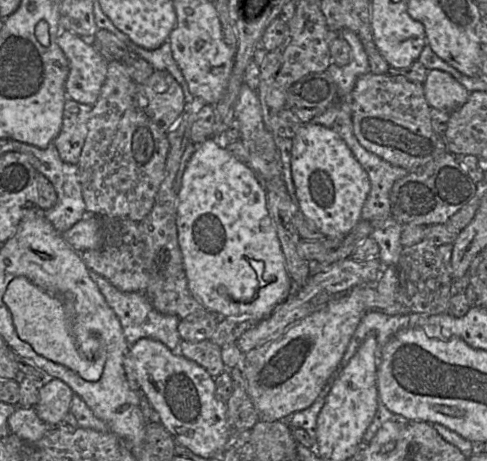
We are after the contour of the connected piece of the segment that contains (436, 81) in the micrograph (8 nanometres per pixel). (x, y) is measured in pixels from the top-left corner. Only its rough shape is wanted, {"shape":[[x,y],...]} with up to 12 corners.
{"shape":[[428,71],[430,107],[449,114],[470,95],[451,74]]}

